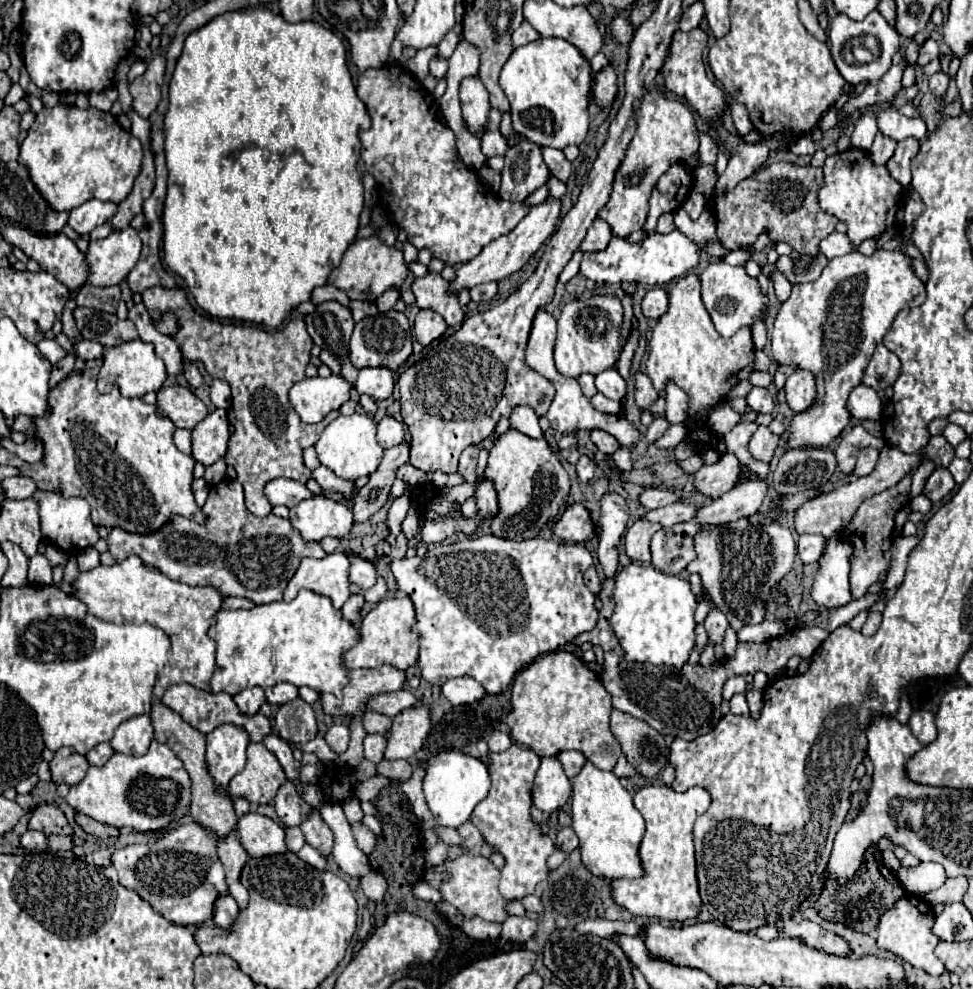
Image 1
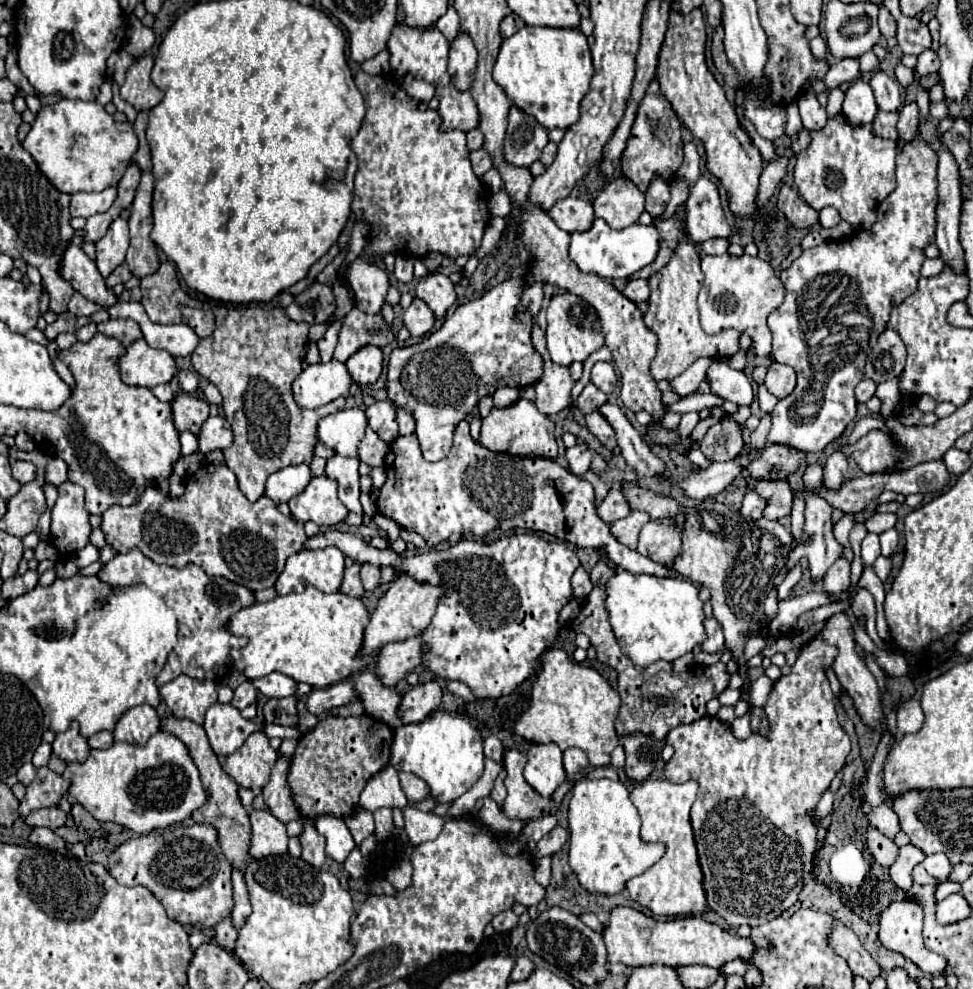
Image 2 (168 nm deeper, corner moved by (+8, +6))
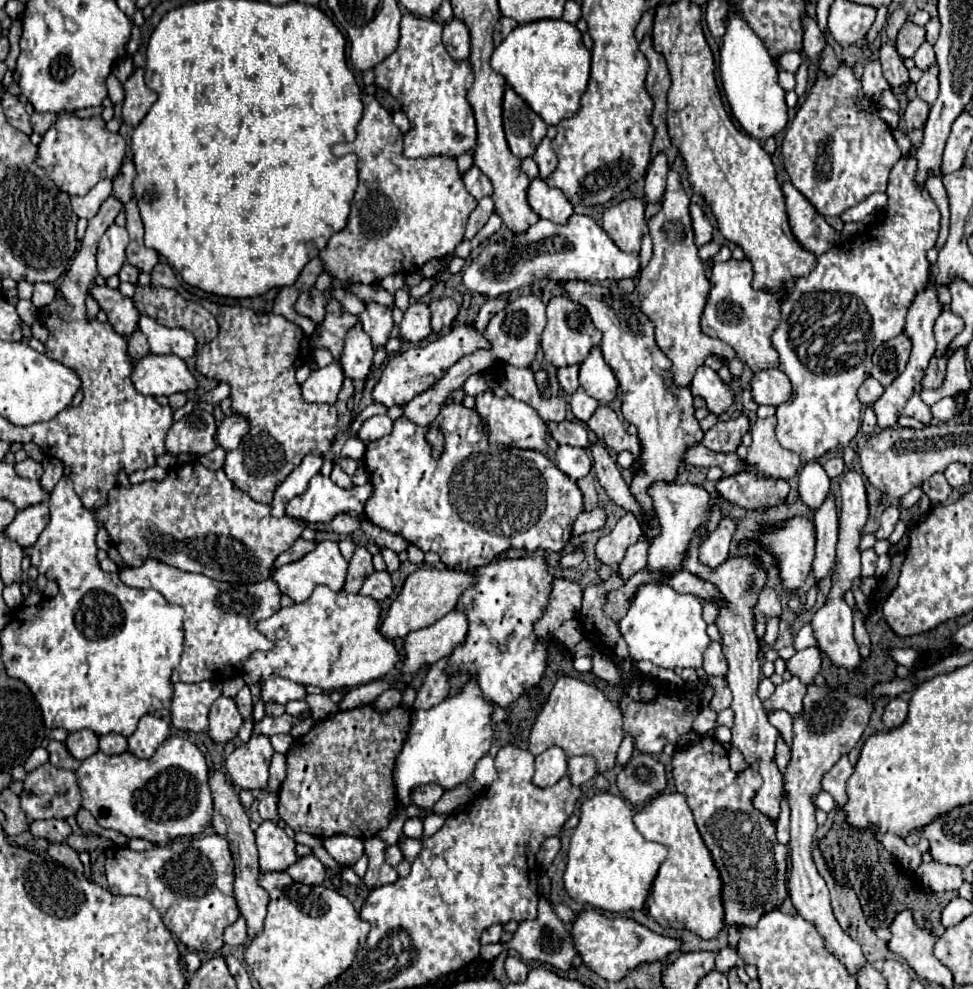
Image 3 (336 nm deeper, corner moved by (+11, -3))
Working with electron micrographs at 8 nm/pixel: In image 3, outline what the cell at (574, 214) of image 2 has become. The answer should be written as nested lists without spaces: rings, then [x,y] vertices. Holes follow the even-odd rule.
[[[540,177],[532,179],[530,183],[528,203],[540,219],[548,219],[552,223],[568,223],[568,219],[574,215],[574,207],[564,193],[548,187]]]

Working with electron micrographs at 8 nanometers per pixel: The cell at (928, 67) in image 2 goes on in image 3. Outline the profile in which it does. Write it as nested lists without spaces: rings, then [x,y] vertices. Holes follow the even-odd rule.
[[[924,43],[916,55],[914,55],[914,63],[920,71],[928,71],[928,67],[932,67],[936,63],[936,57],[934,57],[934,49],[930,43]]]

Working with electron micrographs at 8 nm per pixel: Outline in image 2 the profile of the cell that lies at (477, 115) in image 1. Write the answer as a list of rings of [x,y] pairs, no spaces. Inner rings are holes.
[[[459,32],[449,46],[449,72],[459,90],[471,88],[471,78],[477,66],[477,50],[469,34]]]

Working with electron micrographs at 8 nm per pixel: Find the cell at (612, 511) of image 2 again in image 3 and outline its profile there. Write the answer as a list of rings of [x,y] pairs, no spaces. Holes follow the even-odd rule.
[[[596,507],[594,511],[584,511],[584,513],[578,515],[578,519],[576,519],[574,527],[572,527],[572,533],[582,535],[582,533],[604,529],[606,519],[608,519],[608,513],[606,513],[604,507]]]

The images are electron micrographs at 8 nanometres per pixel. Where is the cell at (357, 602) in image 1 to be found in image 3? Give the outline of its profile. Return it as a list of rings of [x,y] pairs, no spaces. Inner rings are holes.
[[[356,547],[350,563],[348,563],[348,575],[344,583],[344,591],[358,593],[364,579],[374,571],[372,567],[372,555],[364,547]]]

